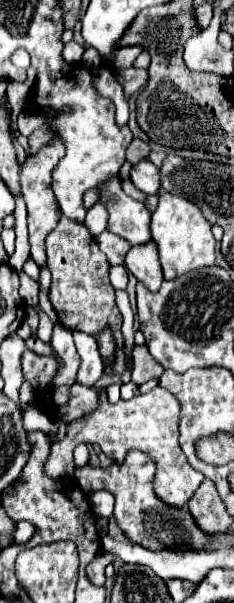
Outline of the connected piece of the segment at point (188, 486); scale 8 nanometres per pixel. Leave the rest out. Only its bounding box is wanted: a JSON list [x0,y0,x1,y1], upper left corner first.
[45,385,205,509]

